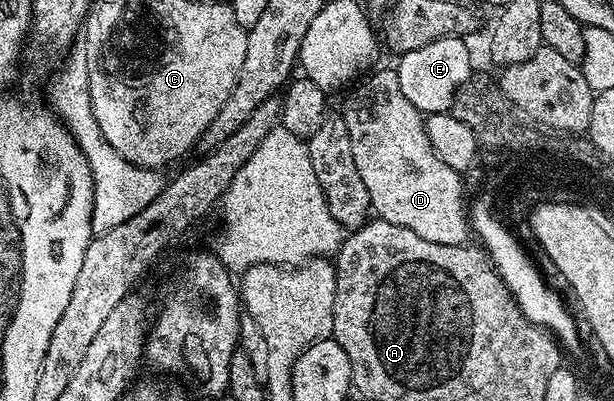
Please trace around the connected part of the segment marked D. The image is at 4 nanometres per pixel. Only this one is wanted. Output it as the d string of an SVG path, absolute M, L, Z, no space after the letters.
M391 68L374 73L360 80L346 94L348 97L344 99L341 110L343 122L345 127L349 127L353 143L353 163L357 163L357 172L365 182L365 191L369 191L374 216L381 221L397 223L397 227L409 227L409 231L421 235L421 239L429 239L429 243L468 244L469 201L466 196L463 198L464 178L457 171L453 171L449 163L441 160L437 151L433 151L424 114L417 107L413 107L413 103L409 103L405 95L401 95L398 72Z

